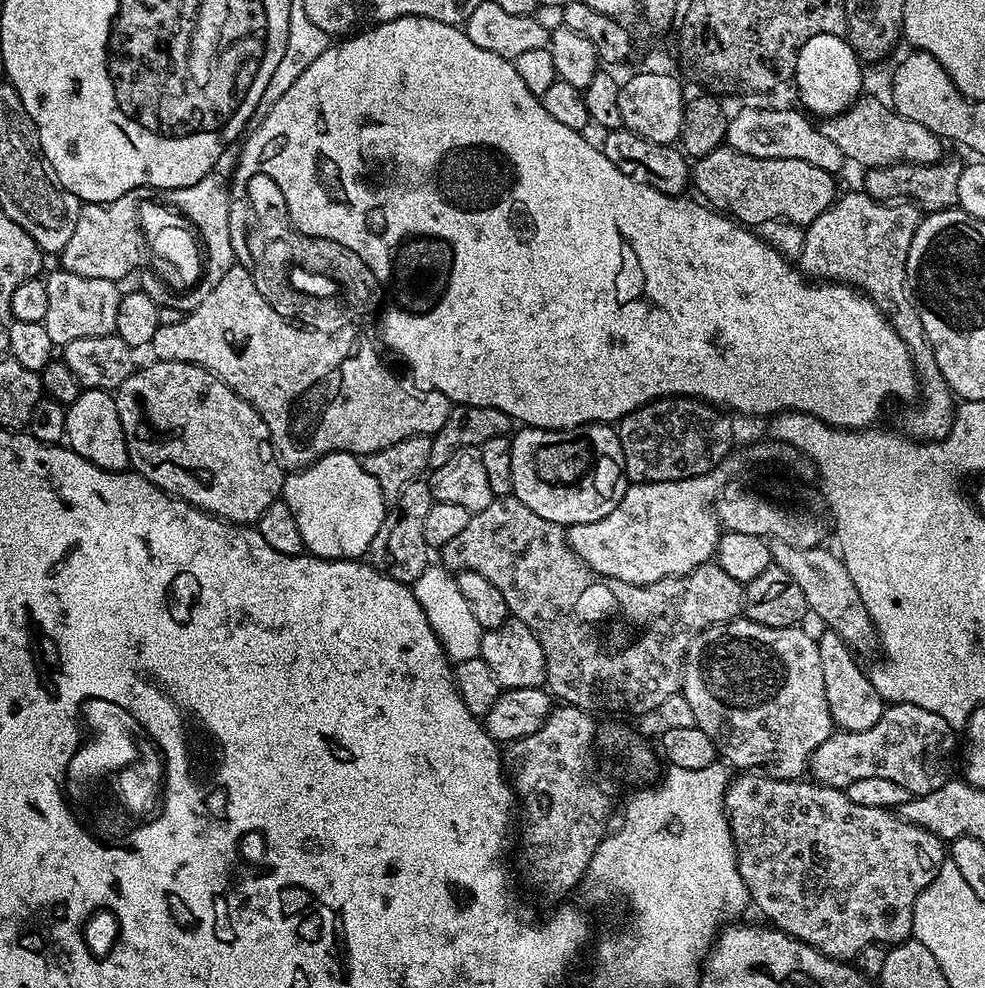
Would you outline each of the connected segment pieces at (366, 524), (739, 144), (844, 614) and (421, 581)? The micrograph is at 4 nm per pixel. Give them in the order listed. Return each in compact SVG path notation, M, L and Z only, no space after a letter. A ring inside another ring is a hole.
M331 452L315 460L309 468L302 468L285 475L282 498L286 502L286 506L290 506L290 514L294 514L294 522L298 522L298 531L302 533L302 542L304 543L305 549L311 555L322 557L323 560L361 559L367 553L370 542L374 542L374 534L378 534L378 526L382 526L386 511L386 501L382 490L378 486L378 482L374 482L374 478L370 478L370 474L366 474L363 463L357 457L353 456L351 452Z
M744 108L741 112L733 111L728 121L727 147L754 158L798 158L827 172L839 173L839 168L846 164L842 150L838 150L838 145L830 142L830 138L826 138L815 123L811 124L803 111L800 112L792 108Z
M772 540L770 547L773 565L786 570L786 574L798 582L802 594L806 594L806 602L813 617L816 615L824 626L841 636L853 653L861 654L877 647L876 627L862 602L862 594L858 594L854 578L850 578L843 559L835 551L827 552L824 546L806 548L781 540Z
M430 566L422 570L422 574L410 587L414 598L418 598L418 606L422 606L426 620L430 622L434 634L440 639L440 645L444 647L444 652L453 665L480 655L482 638L486 630L478 622L478 618L474 618L470 602L462 598L462 590L458 590L458 582L453 573L443 566Z

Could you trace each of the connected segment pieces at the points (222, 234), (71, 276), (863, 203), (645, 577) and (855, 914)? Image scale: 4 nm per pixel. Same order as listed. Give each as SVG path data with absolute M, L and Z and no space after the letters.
M213 174L202 178L202 182L194 182L194 186L169 188L166 192L167 203L184 219L192 220L195 231L205 240L206 250L210 252L210 271L201 288L192 293L190 297L178 301L168 299L164 302L165 307L182 310L185 314L193 312L198 306L198 302L202 302L202 298L206 298L206 294L210 294L210 290L214 290L214 286L218 286L218 282L222 282L222 278L226 278L226 270L230 270L237 263L238 249L232 244L234 235L232 204L228 201L228 192L220 185L218 176Z
M55 270L46 276L46 318L42 323L49 332L53 345L63 346L78 338L110 336L116 331L118 306L122 288L117 281L106 278L82 278L82 274Z
M863 190L848 192L845 196L844 193L837 195L831 206L822 214L818 214L818 218L814 218L814 222L804 228L804 245L798 257L798 267L805 276L817 282L850 284L860 289L880 307L880 312L890 322L890 326L894 326L902 342L906 342L912 355L912 365L916 368L920 405L905 418L903 431L914 440L941 440L950 430L958 404L946 378L942 378L942 370L938 370L938 362L934 362L934 350L926 338L926 330L922 330L922 318L918 318L916 303L912 300L912 292L908 289L906 278L910 242L914 242L914 234L921 219L921 209L911 202L875 200Z
M739 450L733 451L716 468L706 474L698 474L685 480L670 482L650 482L649 484L629 483L626 494L622 494L622 502L606 514L606 518L598 518L598 522L574 524L567 529L568 544L594 570L603 576L618 578L631 584L649 584L658 582L667 576L690 574L698 566L709 563L716 555L720 544L722 525L716 515L715 503L723 493L724 487L744 468L748 456Z
M748 770L729 783L724 792L724 811L728 814L728 825L732 831L732 841L736 847L736 861L738 862L738 874L742 874L742 882L748 891L748 899L765 916L767 923L773 928L782 930L795 940L803 944L814 946L822 954L826 954L835 960L851 961L862 946L871 944L883 944L891 946L900 944L903 940L912 936L912 923L914 922L914 906L918 894L934 882L938 870L946 862L946 844L939 836L930 834L917 824L911 824L909 820L903 820L895 811L874 806L858 806L858 802L850 802L847 791L831 788L830 785L813 782L808 778L794 780L779 780L767 774L761 774L756 770Z

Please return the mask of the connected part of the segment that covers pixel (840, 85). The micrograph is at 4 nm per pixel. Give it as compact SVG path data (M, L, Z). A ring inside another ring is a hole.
M820 32L802 46L796 63L794 85L803 107L809 113L814 112L818 118L836 116L844 112L862 94L863 86L862 61L857 56L844 36L831 36L828 32Z

